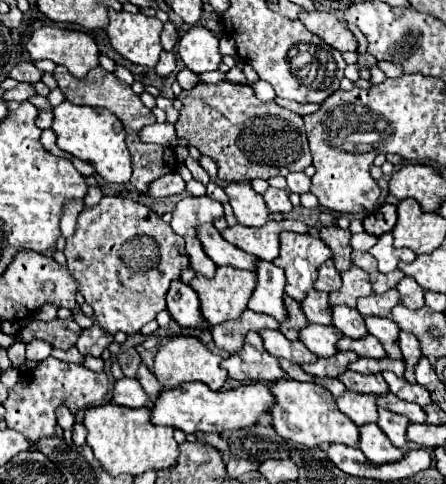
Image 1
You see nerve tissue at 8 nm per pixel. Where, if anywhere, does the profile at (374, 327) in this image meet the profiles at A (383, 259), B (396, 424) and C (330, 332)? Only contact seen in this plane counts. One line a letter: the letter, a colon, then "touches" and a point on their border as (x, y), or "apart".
A: apart
B: apart
C: apart

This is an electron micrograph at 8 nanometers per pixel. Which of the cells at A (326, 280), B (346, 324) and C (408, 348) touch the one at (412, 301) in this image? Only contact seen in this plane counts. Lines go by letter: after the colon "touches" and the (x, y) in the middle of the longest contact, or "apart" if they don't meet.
A: apart
B: apart
C: apart

